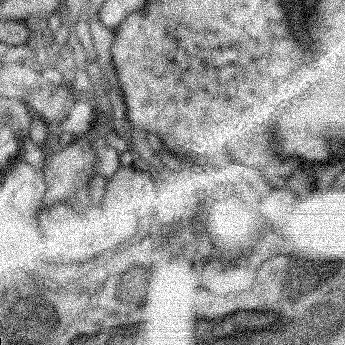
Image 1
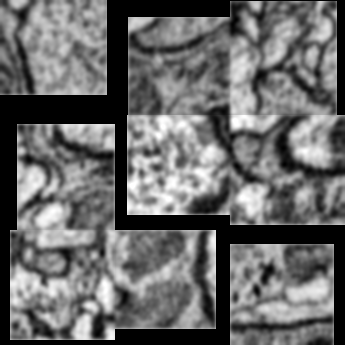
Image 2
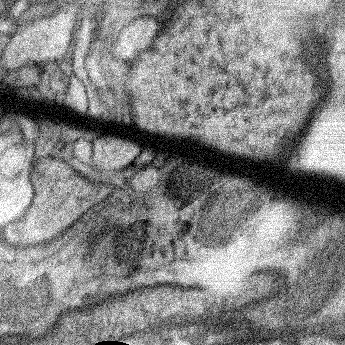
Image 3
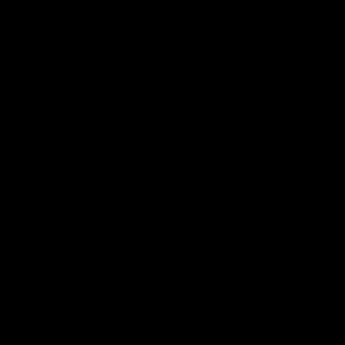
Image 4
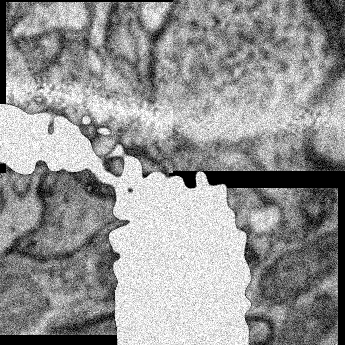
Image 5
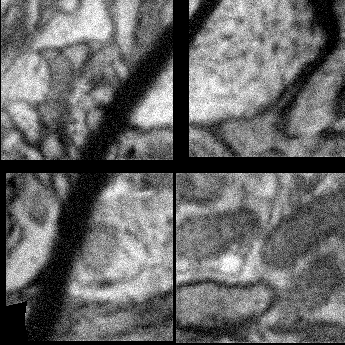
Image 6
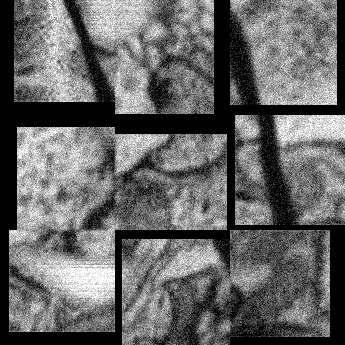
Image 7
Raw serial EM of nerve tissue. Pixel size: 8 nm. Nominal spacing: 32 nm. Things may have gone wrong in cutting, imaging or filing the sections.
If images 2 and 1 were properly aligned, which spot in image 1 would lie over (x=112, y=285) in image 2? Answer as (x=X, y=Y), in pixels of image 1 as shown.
(x=74, y=56)

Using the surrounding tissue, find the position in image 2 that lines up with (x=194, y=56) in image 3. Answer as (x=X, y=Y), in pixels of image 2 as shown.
(x=91, y=4)

